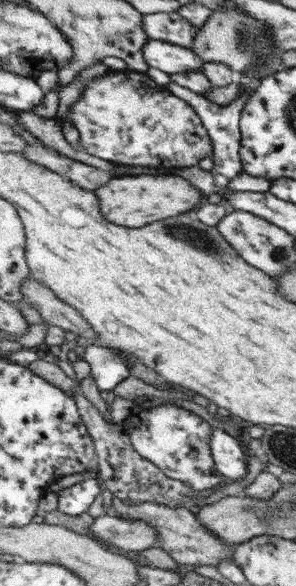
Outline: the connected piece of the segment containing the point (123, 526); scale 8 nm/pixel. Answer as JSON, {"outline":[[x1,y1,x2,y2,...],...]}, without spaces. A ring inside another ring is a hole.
{"outline":[[106,514,95,518,89,527,95,540,106,542,106,545,115,546,127,554,158,547,157,532,142,520,124,520]]}

